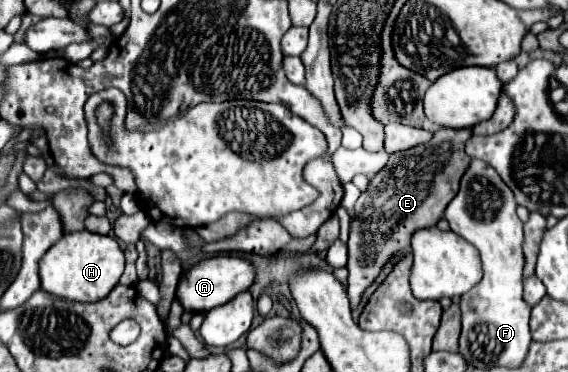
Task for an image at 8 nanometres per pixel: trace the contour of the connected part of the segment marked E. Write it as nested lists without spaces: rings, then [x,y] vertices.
[[[439,128],[433,138],[427,144],[419,144],[415,148],[409,148],[405,152],[395,152],[389,156],[389,162],[385,168],[381,168],[369,182],[367,190],[359,196],[355,204],[355,216],[349,230],[349,300],[351,308],[355,310],[361,302],[363,292],[377,280],[377,276],[383,272],[383,266],[397,254],[397,252],[409,252],[411,250],[411,236],[421,230],[435,226],[447,208],[447,204],[453,200],[453,196],[459,190],[461,174],[469,166],[469,156],[465,154],[465,142],[471,138],[471,130],[453,130],[453,128]]]

